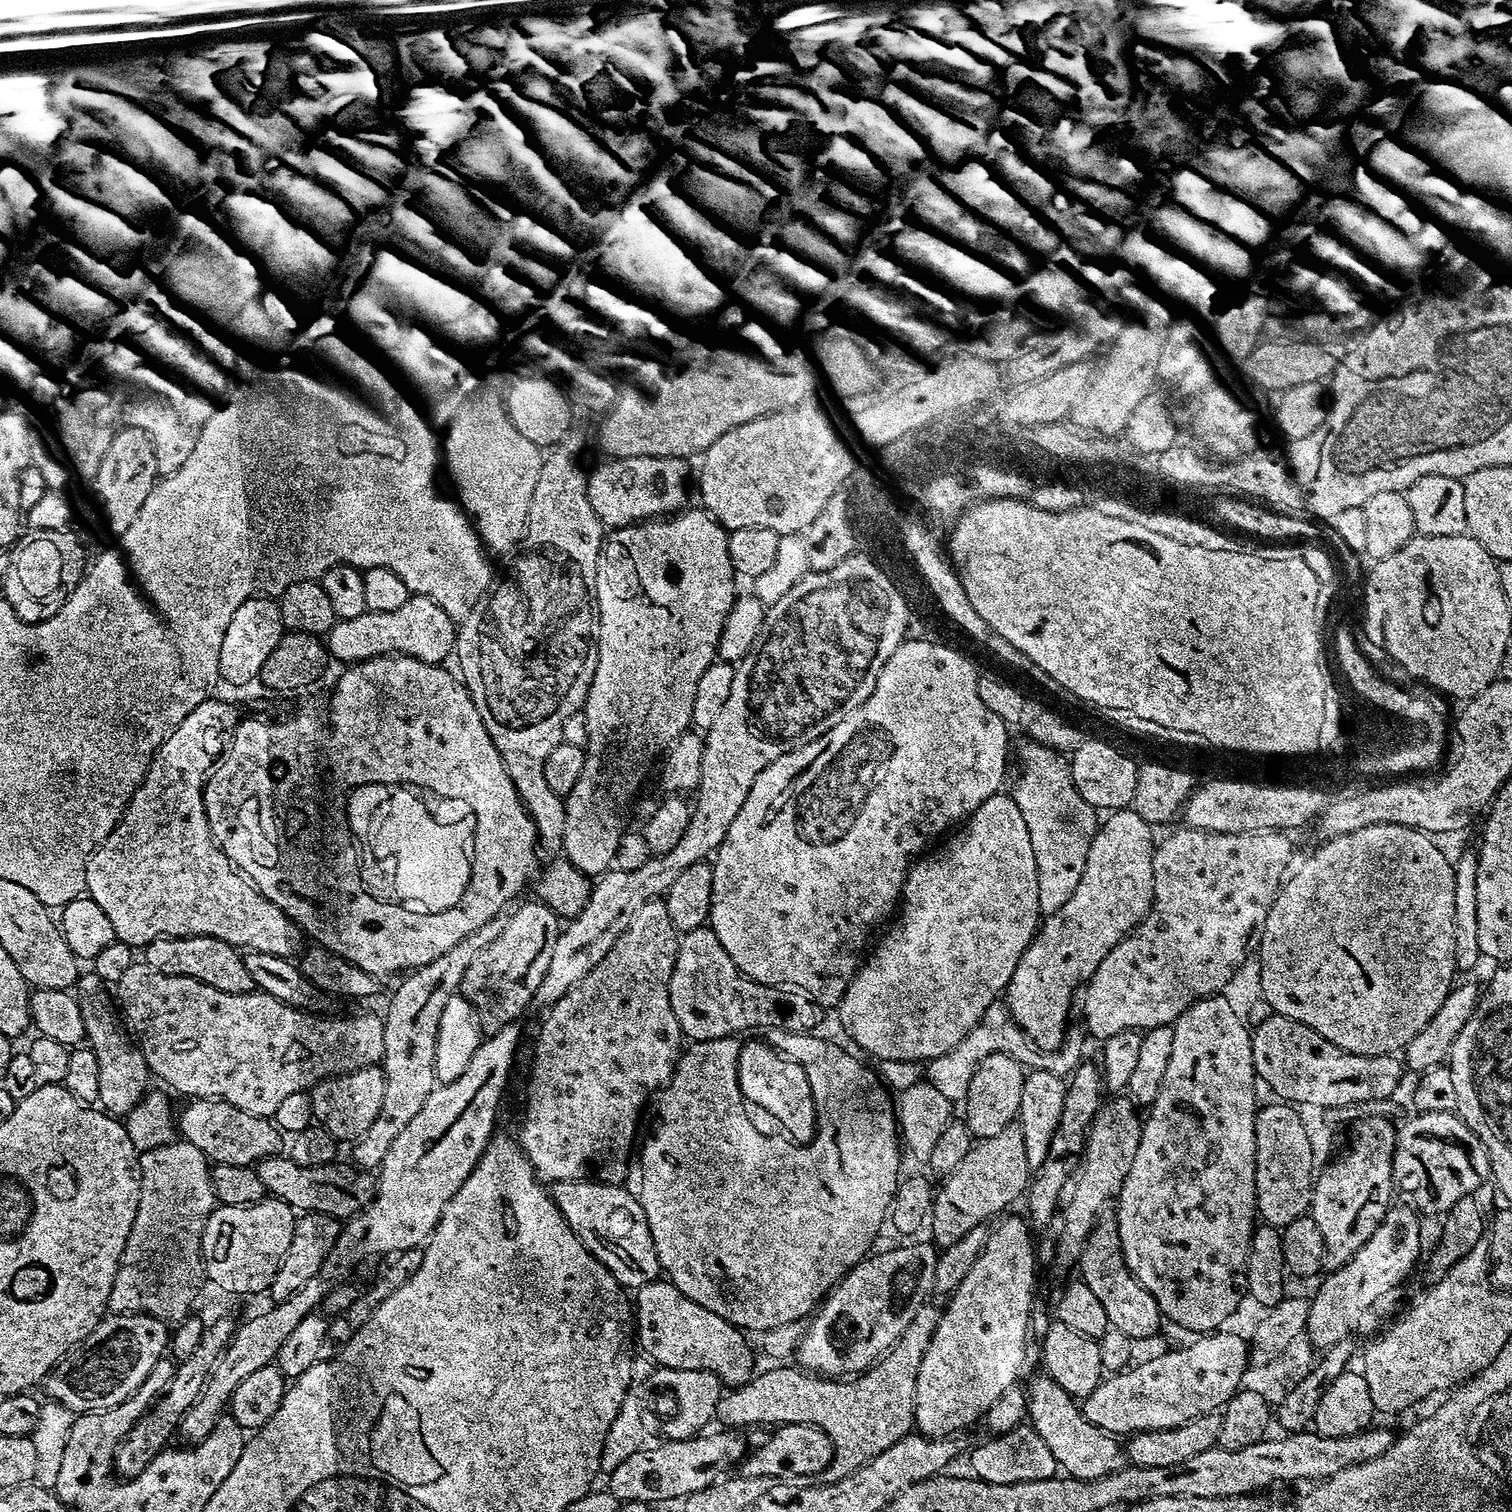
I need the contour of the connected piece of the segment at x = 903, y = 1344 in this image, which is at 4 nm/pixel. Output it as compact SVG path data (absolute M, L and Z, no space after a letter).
M939 1287L922 1306L916 1320L906 1326L899 1342L868 1371L851 1378L829 1378L809 1374L799 1366L768 1366L772 1368L765 1372L757 1371L751 1380L731 1387L721 1395L716 1407L716 1420L728 1426L813 1424L827 1434L834 1446L834 1458L830 1466L820 1472L819 1483L833 1484L854 1474L854 1470L878 1458L882 1450L890 1450L894 1442L913 1431L918 1370L934 1338L934 1330L946 1326L956 1309L958 1292L952 1288Z

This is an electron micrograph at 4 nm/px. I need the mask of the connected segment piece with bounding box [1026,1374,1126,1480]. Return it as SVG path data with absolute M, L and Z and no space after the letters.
M1046 1374L1039 1375L1034 1377L1032 1385L1027 1385L1026 1388L1028 1393L1027 1419L1030 1421L1032 1429L1042 1438L1042 1442L1046 1442L1046 1446L1050 1446L1050 1454L1054 1454L1057 1465L1076 1480L1102 1478L1106 1474L1117 1472L1118 1469L1125 1467L1126 1452L1122 1444L1116 1441L1119 1439L1113 1433L1103 1432L1098 1426L1091 1424L1084 1417L1081 1405L1070 1394L1066 1394L1066 1390L1062 1390L1062 1386L1058 1386L1058 1382L1054 1382Z

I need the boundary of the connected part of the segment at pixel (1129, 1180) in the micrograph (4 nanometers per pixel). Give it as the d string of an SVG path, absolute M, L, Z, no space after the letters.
M1213 998L1207 1004L1201 1004L1199 1008L1187 1013L1179 1021L1176 1029L1176 1037L1174 1038L1174 1050L1170 1054L1170 1058L1166 1062L1166 1070L1162 1070L1160 1079L1155 1081L1154 1088L1156 1093L1150 1096L1150 1111L1148 1114L1148 1125L1142 1134L1142 1138L1138 1142L1138 1146L1134 1150L1134 1158L1132 1164L1126 1170L1126 1178L1122 1178L1122 1182L1118 1186L1118 1198L1116 1205L1112 1210L1112 1224L1114 1222L1114 1235L1116 1238L1116 1249L1118 1250L1118 1258L1122 1262L1123 1269L1132 1280L1132 1285L1140 1291L1140 1293L1148 1299L1148 1305L1156 1311L1156 1315L1160 1318L1160 1323L1165 1329L1173 1328L1176 1332L1192 1332L1191 1334L1207 1334L1209 1332L1223 1332L1229 1327L1231 1320L1236 1320L1244 1312L1244 1307L1249 1307L1252 1298L1252 1256L1256 1252L1256 1241L1259 1239L1261 1232L1265 1231L1264 1223L1264 1139L1262 1138L1262 1107L1260 1108L1260 1076L1262 1077L1262 1052L1252 1041L1253 1033L1247 1024L1244 1023L1244 1017L1238 1011L1237 1005L1227 1004L1221 998Z

